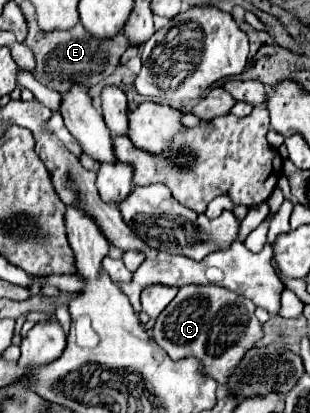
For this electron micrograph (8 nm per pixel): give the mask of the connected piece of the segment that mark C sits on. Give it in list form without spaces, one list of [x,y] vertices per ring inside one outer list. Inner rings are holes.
[[[181,286],[179,294],[169,302],[169,306],[157,316],[153,326],[153,340],[173,358],[181,360],[187,356],[197,358],[203,364],[203,372],[211,378],[215,378],[219,384],[227,380],[227,374],[241,362],[245,350],[253,348],[263,336],[261,324],[255,318],[255,304],[227,288],[219,286]]]

